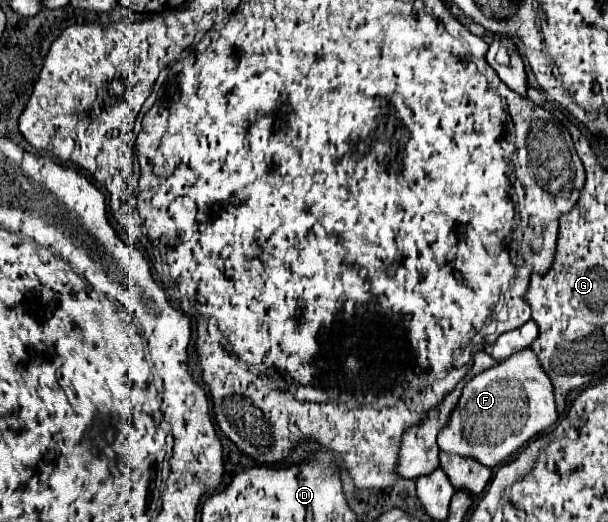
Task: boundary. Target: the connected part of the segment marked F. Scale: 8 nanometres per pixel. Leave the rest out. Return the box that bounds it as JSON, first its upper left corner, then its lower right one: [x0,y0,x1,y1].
[437,349,557,467]

